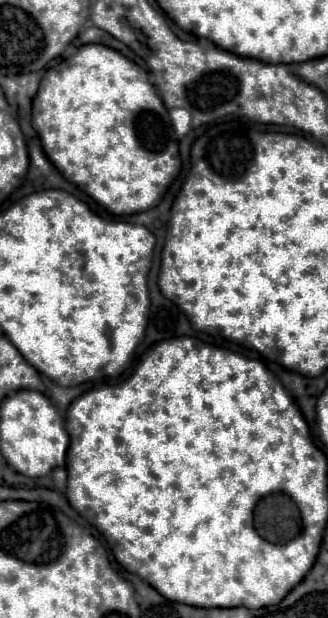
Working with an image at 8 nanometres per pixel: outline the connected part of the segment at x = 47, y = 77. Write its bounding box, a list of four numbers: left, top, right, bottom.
[32,45,180,215]

